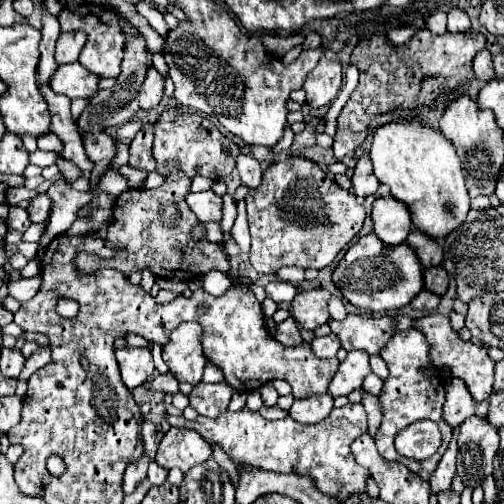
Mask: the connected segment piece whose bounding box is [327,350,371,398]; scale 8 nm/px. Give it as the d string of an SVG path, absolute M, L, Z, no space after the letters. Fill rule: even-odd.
M353 350L347 354L347 358L339 364L337 374L333 376L331 384L329 384L329 394L333 398L337 396L347 396L353 390L359 390L363 384L363 378L371 372L369 366L369 354L365 354L363 350Z

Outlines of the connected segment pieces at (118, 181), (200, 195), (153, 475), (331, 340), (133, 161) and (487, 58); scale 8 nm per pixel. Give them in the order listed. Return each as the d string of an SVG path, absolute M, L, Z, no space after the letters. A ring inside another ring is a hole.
M109 168L109 170L103 174L99 188L101 188L103 192L109 192L109 194L113 194L113 196L119 196L121 192L129 190L129 184L127 184L127 180L119 174L117 168Z
M213 190L207 192L189 192L185 196L185 202L195 212L199 222L219 222L221 220L221 204L223 200L213 194Z
M151 460L151 462L149 462L147 478L151 480L151 484L155 484L155 486L163 484L163 482L167 480L167 474L169 474L169 470L165 470L163 466L157 466L157 462L155 462L155 460Z
M333 334L323 336L323 338L313 338L309 344L311 344L313 354L319 356L319 358L333 358L337 354L339 346L341 346L337 336L333 336Z
M145 124L129 144L129 164L153 172L155 162L151 146L153 146L153 124Z
M483 48L481 52L475 54L473 58L473 70L475 70L475 76L479 80L485 80L489 82L491 78L495 78L495 72L493 72L493 56L487 48Z

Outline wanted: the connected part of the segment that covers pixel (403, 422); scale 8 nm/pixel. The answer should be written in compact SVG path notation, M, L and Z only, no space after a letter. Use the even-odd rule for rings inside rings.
M411 328L411 330L405 330L405 332L397 332L387 344L385 344L385 350L381 350L381 358L385 360L387 368L389 368L389 378L383 382L383 390L379 394L379 400L381 400L381 412L383 412L383 422L381 422L381 428L375 436L375 444L377 444L377 450L381 452L383 458L387 458L389 462L401 462L405 464L409 470L413 470L417 476L421 476L423 480L429 480L431 472L437 468L441 456L445 454L451 438L453 438L453 428L449 424L443 422L443 416L441 416L441 406L445 402L445 388L443 388L443 380L441 376L429 376L425 374L427 368L435 370L433 362L429 362L429 342L427 338ZM417 420L433 420L437 422L441 434L443 434L443 444L439 446L439 450L423 460L423 462L417 462L417 460L411 460L411 458L405 458L401 454L397 454L395 446L393 446L393 440L395 436L405 428L409 426L411 422L417 422Z

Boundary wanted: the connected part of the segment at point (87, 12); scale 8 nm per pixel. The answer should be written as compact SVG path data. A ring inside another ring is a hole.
M79 6L77 10L67 10L63 8L61 14L57 16L61 30L69 32L69 30L83 30L87 32L87 44L79 56L79 62L93 74L97 74L99 78L117 78L121 72L121 60L123 60L123 44L125 38L129 34L135 32L133 26L127 26L123 20L117 20L109 10L99 8L99 6Z

